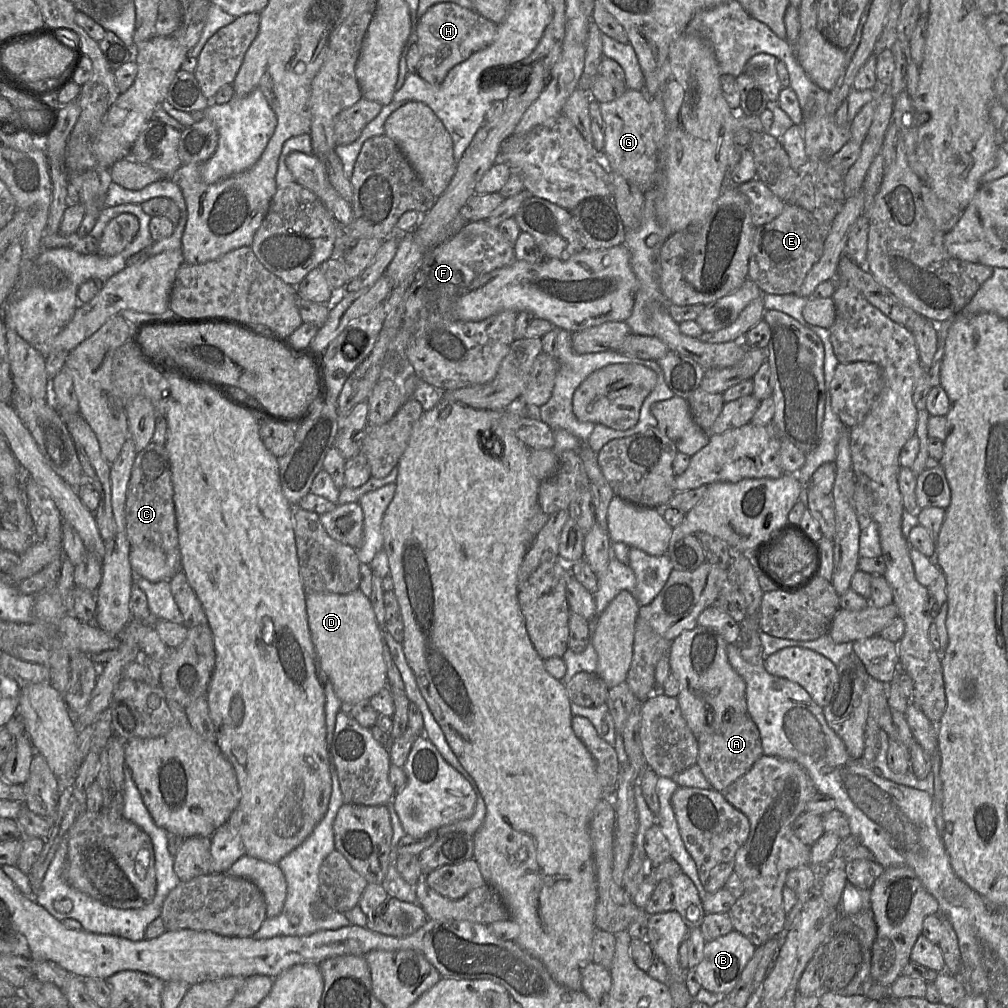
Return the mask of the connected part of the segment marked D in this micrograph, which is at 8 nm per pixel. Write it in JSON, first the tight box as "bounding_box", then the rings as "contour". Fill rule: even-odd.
{"bounding_box":[307,589,387,703],"contour":[[[357,589],[348,594],[307,594],[311,639],[320,668],[342,703],[370,700],[387,686],[384,630],[378,624],[370,597]]]}

